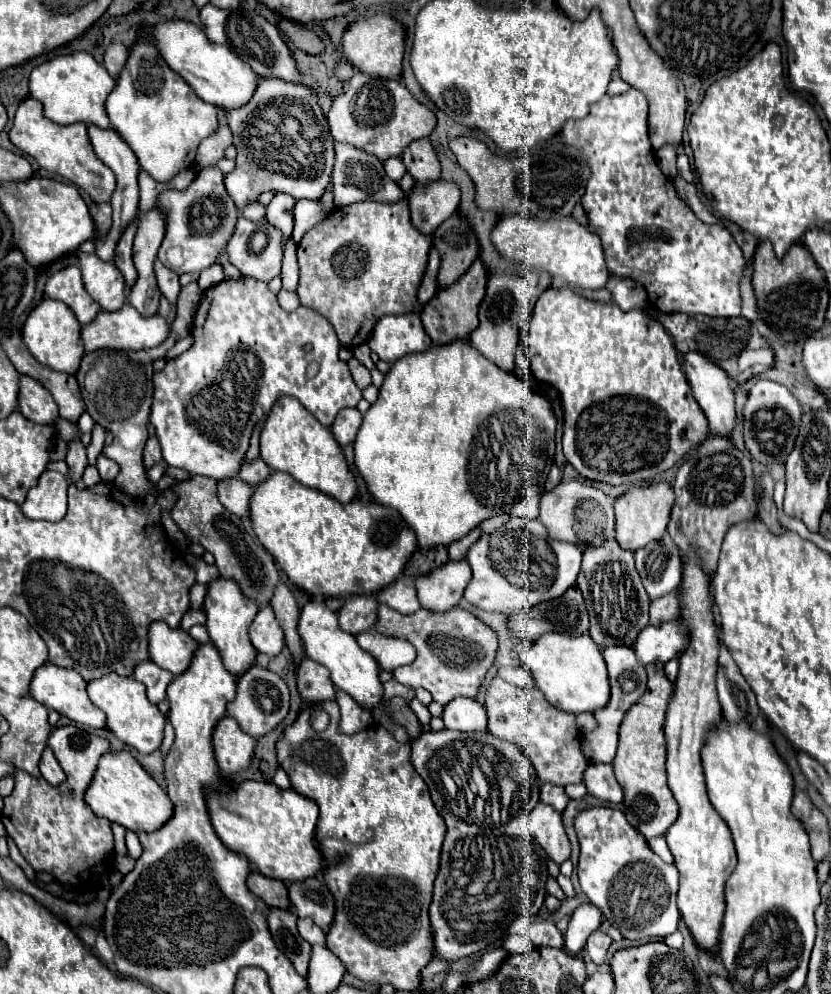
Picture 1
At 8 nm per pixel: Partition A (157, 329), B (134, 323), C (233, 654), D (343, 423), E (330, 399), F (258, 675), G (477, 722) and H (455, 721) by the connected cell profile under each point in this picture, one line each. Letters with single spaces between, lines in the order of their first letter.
A B
C
D
E
F
G H

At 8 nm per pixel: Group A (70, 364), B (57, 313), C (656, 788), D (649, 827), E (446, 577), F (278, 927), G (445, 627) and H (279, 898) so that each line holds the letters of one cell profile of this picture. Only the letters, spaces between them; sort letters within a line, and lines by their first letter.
A B
C D
E
F
G
H

